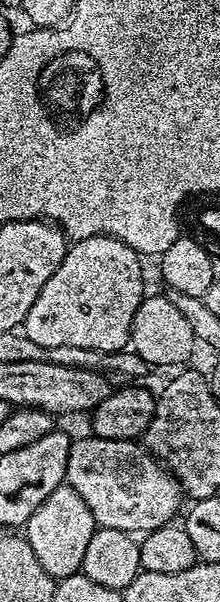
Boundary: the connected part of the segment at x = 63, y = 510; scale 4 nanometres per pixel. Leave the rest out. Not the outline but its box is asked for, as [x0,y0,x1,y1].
[25,484,96,580]

